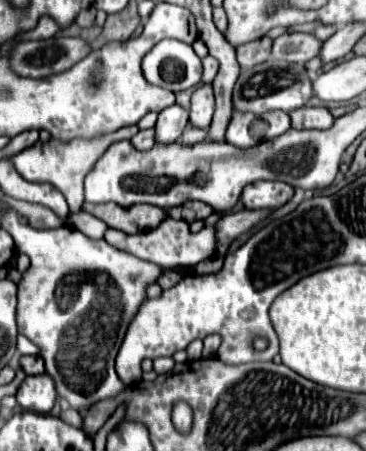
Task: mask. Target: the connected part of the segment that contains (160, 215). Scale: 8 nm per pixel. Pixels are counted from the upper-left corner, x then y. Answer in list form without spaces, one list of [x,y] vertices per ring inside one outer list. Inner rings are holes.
[[[85,202],[83,210],[92,213],[94,217],[102,219],[108,227],[120,229],[124,233],[146,233],[166,219],[166,211],[152,205],[132,205],[132,207],[118,207],[114,203],[104,205],[90,205]]]

